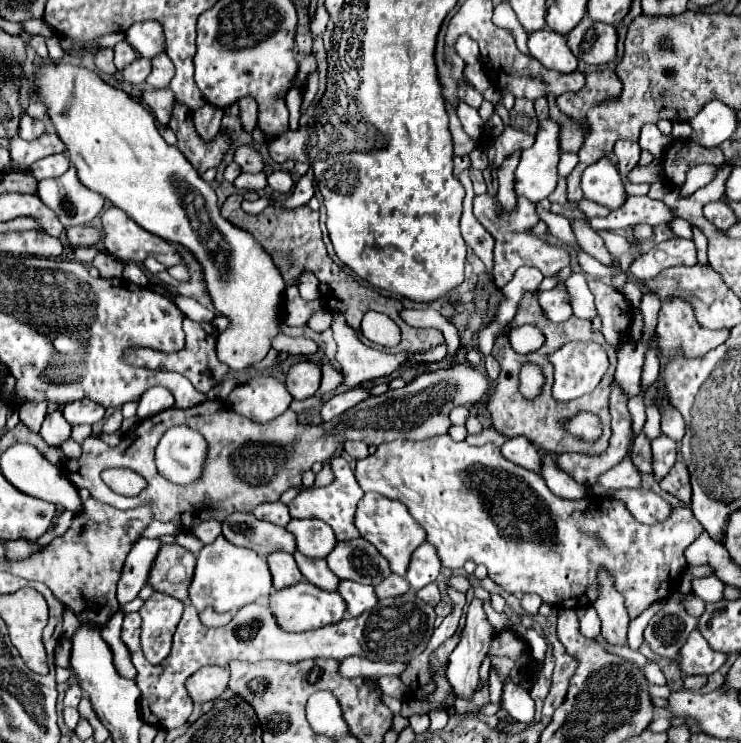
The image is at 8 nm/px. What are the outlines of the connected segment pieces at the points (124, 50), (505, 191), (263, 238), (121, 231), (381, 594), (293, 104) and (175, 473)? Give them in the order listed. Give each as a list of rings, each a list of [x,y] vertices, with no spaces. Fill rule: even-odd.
[[[127,41],[117,43],[113,49],[115,49],[115,67],[117,67],[119,71],[121,71],[121,69],[125,69],[129,63],[133,63],[133,59],[137,57],[135,49],[133,49]]]
[[[517,151],[509,157],[505,157],[505,161],[499,167],[499,193],[497,193],[497,199],[499,199],[501,207],[507,213],[515,211],[515,207],[517,207],[517,195],[513,191],[513,173],[515,173],[515,167],[519,163],[519,155],[521,153]]]
[[[235,193],[235,195],[229,195],[227,201],[223,203],[221,207],[221,215],[233,223],[235,227],[241,227],[243,231],[251,233],[255,237],[255,241],[271,255],[275,267],[279,267],[283,279],[287,285],[297,285],[299,281],[299,275],[303,271],[311,271],[317,279],[319,279],[319,291],[321,291],[321,303],[325,309],[329,309],[329,313],[341,313],[347,321],[349,327],[353,329],[359,329],[361,325],[361,319],[363,315],[373,309],[373,311],[379,311],[379,313],[387,313],[401,329],[401,343],[397,347],[385,347],[387,353],[401,353],[401,351],[427,351],[431,347],[437,347],[443,343],[443,333],[439,329],[415,329],[415,327],[409,327],[401,317],[399,313],[405,309],[401,301],[393,299],[393,297],[387,297],[375,289],[369,289],[369,287],[363,287],[359,285],[351,275],[347,275],[329,255],[327,255],[327,249],[325,249],[325,243],[321,239],[321,227],[319,227],[319,213],[317,211],[311,211],[307,205],[301,205],[301,207],[295,207],[295,209],[285,209],[285,207],[273,207],[269,205],[261,215],[247,215],[243,209],[241,209],[241,195]],[[285,259],[293,259],[293,265],[287,263]]]
[[[109,207],[107,211],[101,213],[101,231],[103,231],[103,245],[107,249],[109,255],[113,255],[119,261],[133,261],[133,263],[143,263],[149,255],[153,255],[155,259],[159,259],[163,265],[173,267],[173,265],[185,265],[181,255],[175,251],[175,247],[171,243],[167,243],[165,239],[151,235],[147,231],[143,231],[133,219],[129,219],[123,211],[119,211],[117,207]]]
[[[393,573],[391,579],[387,579],[387,583],[381,583],[379,587],[375,587],[375,593],[379,599],[387,599],[387,597],[399,597],[399,595],[407,593],[409,589],[411,589],[411,585],[407,583],[407,579]]]
[[[293,87],[287,93],[287,107],[289,107],[289,127],[295,131],[299,127],[299,117],[301,117],[301,103],[303,103],[303,91],[299,87]]]
[[[189,426],[172,427],[161,437],[155,461],[159,473],[167,481],[175,485],[189,485],[203,473],[207,461],[207,441]]]

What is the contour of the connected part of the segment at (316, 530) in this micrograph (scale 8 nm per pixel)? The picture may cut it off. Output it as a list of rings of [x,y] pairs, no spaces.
[[[291,519],[291,523],[287,525],[287,531],[295,535],[297,549],[305,557],[323,559],[337,545],[333,529],[319,519]]]

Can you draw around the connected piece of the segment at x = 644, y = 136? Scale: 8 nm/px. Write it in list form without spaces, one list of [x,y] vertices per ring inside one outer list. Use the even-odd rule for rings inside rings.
[[[647,123],[647,125],[641,127],[641,139],[639,139],[639,143],[641,143],[641,149],[647,149],[647,151],[651,151],[655,157],[661,157],[663,151],[667,149],[667,143],[671,143],[671,139],[665,137],[665,135],[657,129],[657,125]]]

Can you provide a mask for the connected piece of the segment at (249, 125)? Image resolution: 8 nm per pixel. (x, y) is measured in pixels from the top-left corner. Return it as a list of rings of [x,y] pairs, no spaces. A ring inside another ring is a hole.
[[[241,99],[239,101],[239,119],[243,129],[249,133],[257,125],[257,103],[253,99]]]

